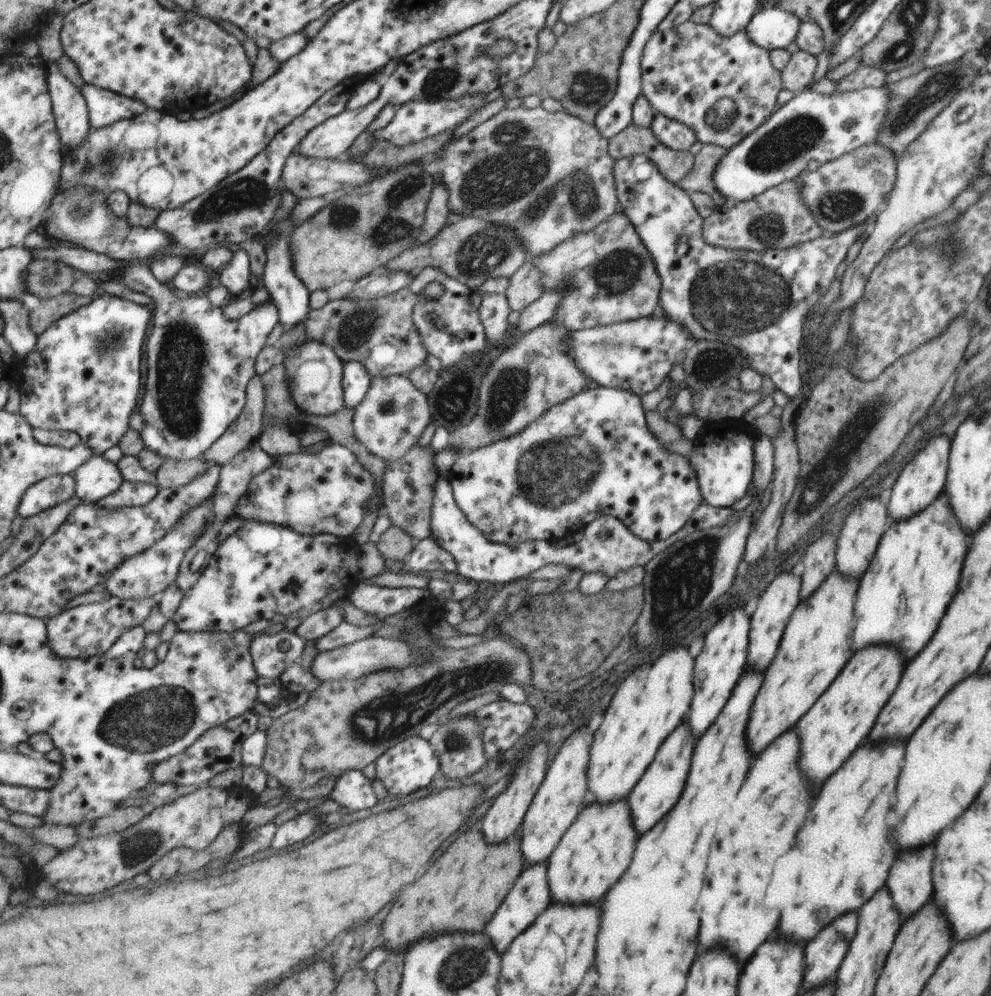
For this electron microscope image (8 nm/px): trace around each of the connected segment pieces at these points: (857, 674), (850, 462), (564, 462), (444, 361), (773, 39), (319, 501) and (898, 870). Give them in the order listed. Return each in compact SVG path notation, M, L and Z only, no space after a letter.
M892 644L866 646L852 656L852 664L848 664L848 668L844 668L844 676L828 688L828 696L824 696L824 700L820 700L804 720L800 720L798 728L804 732L804 772L808 772L814 782L822 784L830 774L834 774L862 744L864 736L870 734L882 706L896 690L902 670L904 658Z
M970 313L957 316L954 320L951 320L949 327L942 331L938 336L935 336L932 340L929 340L927 343L921 344L916 350L907 352L906 355L900 357L896 362L892 363L890 366L887 366L878 378L875 378L871 381L860 380L859 377L855 377L848 369L844 367L836 367L835 369L830 369L818 382L812 384L812 390L809 392L809 396L804 400L804 404L800 406L797 412L796 418L796 432L797 432L797 447L799 448L799 461L800 461L800 474L799 479L797 480L797 485L793 494L793 497L788 501L788 504L785 508L785 513L783 516L783 521L781 527L779 528L779 533L777 534L777 548L780 554L783 550L788 550L792 548L804 534L808 534L812 530L812 526L820 520L820 516L832 506L836 504L844 494L848 494L854 486L858 486L860 482L864 482L878 464L882 464L886 458L890 458L896 448L900 446L900 442L904 440L904 436L910 432L910 428L926 414L926 410L930 409L930 404L936 400L936 396L940 394L940 390L944 388L946 380L952 376L952 372L956 370L956 366L960 364L962 356L964 356L964 350L966 350L966 344L970 342L970 338L973 337L974 333L972 332L972 319L974 319Z
M602 385L588 388L587 391L580 392L580 395L553 407L543 416L540 416L536 420L536 424L532 424L532 428L528 428L528 432L520 432L520 436L516 436L514 440L506 438L506 440L488 444L488 446L478 448L475 451L460 453L452 465L449 477L456 504L459 505L467 519L473 525L476 525L476 528L479 528L480 532L483 532L483 535L488 540L509 545L534 540L556 543L565 538L565 536L584 529L593 520L606 515L615 516L618 520L623 521L642 540L651 541L652 543L663 541L670 539L675 532L678 532L687 523L687 520L691 518L696 508L703 503L698 476L695 473L695 469L691 466L691 461L687 459L687 456L679 456L666 451L665 447L654 438L645 419L641 397L629 390L603 387Z
M424 268L415 275L415 280L410 284L410 292L420 295L430 282L440 282L444 286L442 296L438 298L421 298L416 304L415 312L412 312L412 320L415 321L416 328L423 338L424 348L428 354L440 360L441 369L448 368L452 364L458 364L462 358L468 354L482 352L487 348L486 329L479 317L479 307L482 297L478 292L471 290L460 280L448 276L442 268Z
M766 5L748 23L746 32L756 45L770 52L787 49L798 35L800 26L799 17L782 8Z
M331 443L319 453L276 456L272 468L252 479L234 516L246 522L276 523L304 534L328 533L353 538L368 502L378 496L376 480L362 468L358 456L350 448Z
M928 844L918 850L902 852L890 870L888 890L896 896L904 918L918 912L924 902L932 898L932 858L934 844Z

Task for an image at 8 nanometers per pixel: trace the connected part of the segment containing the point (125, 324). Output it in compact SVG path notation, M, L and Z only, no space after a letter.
M100 293L89 306L56 322L45 334L40 336L38 348L27 358L28 369L25 372L25 381L20 391L22 398L20 414L32 424L35 430L78 432L83 438L83 443L90 446L92 450L96 450L97 455L110 451L110 448L114 448L114 428L130 428L130 416L138 410L138 404L140 404L140 398L142 398L142 378L144 378L142 376L142 362L144 362L144 344L146 344L150 322L152 322L152 310L150 308L108 293Z

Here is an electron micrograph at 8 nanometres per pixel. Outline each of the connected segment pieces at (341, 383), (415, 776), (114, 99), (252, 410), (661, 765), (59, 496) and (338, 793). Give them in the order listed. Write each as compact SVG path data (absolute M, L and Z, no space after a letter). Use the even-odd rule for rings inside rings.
M308 340L298 348L286 350L284 364L294 401L304 411L313 415L331 416L346 407L345 364L346 361L328 344Z
M413 736L398 741L394 746L386 749L376 760L376 778L382 780L388 796L408 796L410 792L416 792L432 782L432 778L438 772L438 758L432 750L432 745L426 739Z
M86 84L82 90L91 110L91 122L95 128L112 127L125 119L136 118L148 112L148 105L112 90Z
M258 375L248 386L247 410L240 419L206 452L210 463L224 466L245 450L256 446L266 422L268 390L264 375Z
M680 724L680 728L676 728L676 732L672 732L672 736L664 742L664 748L660 748L660 756L656 756L656 764L648 768L648 776L644 776L640 784L636 784L636 792L632 792L630 800L632 800L632 812L636 812L636 828L640 828L640 834L650 830L662 816L666 816L682 796L694 744L696 744L696 734L686 724Z
M75 474L55 475L32 486L20 506L23 517L40 516L42 512L55 508L77 496L78 482Z
M359 770L343 773L338 778L331 797L352 812L362 808L368 810L378 800L372 789L372 782Z

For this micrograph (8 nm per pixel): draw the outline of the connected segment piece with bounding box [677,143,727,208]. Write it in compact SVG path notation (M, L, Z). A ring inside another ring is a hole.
M703 143L703 146L695 155L694 166L684 178L677 182L684 192L706 192L712 197L716 208L724 206L727 201L714 186L713 174L722 156L727 153L727 149L717 144Z

